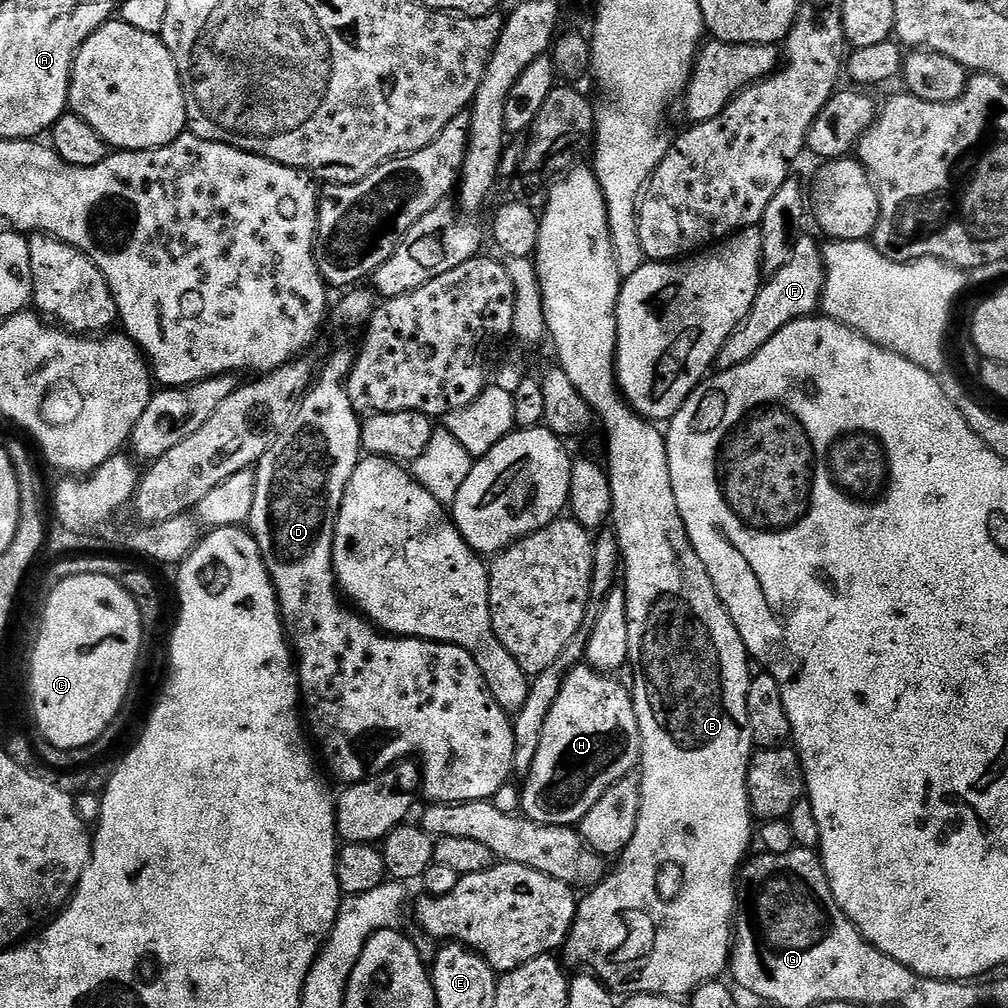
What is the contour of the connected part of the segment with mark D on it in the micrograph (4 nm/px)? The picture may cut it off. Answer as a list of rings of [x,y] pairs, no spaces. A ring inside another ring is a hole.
[[[344,344],[344,345],[342,345],[342,346],[341,346],[341,348],[336,348],[336,349],[334,349],[334,350],[333,350],[333,352],[332,352],[332,353],[330,353],[330,354],[329,354],[329,356],[328,356],[328,361],[326,361],[326,362],[325,362],[325,364],[324,364],[324,368],[323,368],[323,364],[322,364],[322,367],[321,367],[321,368],[320,368],[320,369],[319,369],[319,372],[318,372],[318,375],[317,375],[317,376],[316,376],[316,377],[315,377],[315,380],[314,380],[314,383],[313,383],[313,385],[312,385],[312,387],[311,387],[311,388],[309,388],[309,389],[308,389],[308,393],[306,393],[306,394],[305,394],[305,395],[304,395],[304,400],[303,400],[303,401],[302,401],[302,403],[300,403],[300,404],[299,404],[299,406],[298,406],[298,407],[297,407],[297,408],[296,408],[296,413],[294,413],[294,414],[293,414],[293,416],[292,416],[292,420],[291,420],[291,421],[290,421],[290,422],[289,422],[289,424],[288,424],[288,425],[287,425],[287,426],[286,426],[286,427],[285,427],[285,428],[284,428],[284,429],[282,429],[282,431],[280,431],[280,433],[279,433],[279,434],[278,434],[278,438],[277,438],[277,439],[276,439],[276,441],[275,441],[275,442],[274,442],[274,443],[273,443],[273,444],[272,444],[272,445],[271,445],[271,446],[270,446],[270,450],[266,450],[266,454],[265,454],[265,455],[264,455],[264,456],[263,456],[263,458],[261,458],[261,459],[260,459],[260,463],[259,463],[259,464],[257,464],[257,465],[255,465],[255,468],[254,468],[254,471],[255,471],[255,473],[256,473],[256,489],[255,489],[255,490],[254,490],[254,506],[253,506],[253,507],[252,507],[252,509],[251,509],[251,510],[250,510],[250,518],[249,518],[249,519],[248,519],[248,523],[247,523],[247,525],[246,525],[246,527],[247,527],[247,529],[248,529],[248,531],[249,531],[249,532],[251,532],[251,533],[252,533],[252,537],[253,537],[253,538],[254,538],[254,539],[256,539],[256,541],[257,541],[257,542],[258,542],[258,550],[259,550],[259,551],[260,551],[260,553],[261,553],[261,554],[262,554],[262,558],[263,558],[263,559],[264,559],[264,565],[265,565],[265,566],[266,566],[266,570],[267,570],[267,571],[268,571],[268,573],[269,573],[269,574],[270,574],[270,578],[271,578],[271,579],[272,579],[272,585],[273,585],[273,586],[274,586],[274,590],[275,590],[275,591],[276,591],[276,597],[277,597],[277,598],[278,598],[278,602],[279,602],[279,603],[280,603],[280,618],[281,618],[281,620],[283,620],[283,622],[284,622],[284,631],[285,631],[285,633],[286,633],[286,635],[287,635],[287,637],[288,637],[288,639],[289,639],[289,641],[290,641],[290,647],[291,647],[291,649],[292,649],[292,651],[293,651],[293,653],[294,653],[294,663],[295,663],[295,665],[296,665],[296,667],[297,667],[297,669],[298,669],[298,675],[299,675],[299,678],[300,678],[300,695],[301,695],[301,697],[302,697],[302,704],[303,704],[303,707],[304,707],[304,708],[305,708],[305,709],[306,709],[306,724],[307,724],[307,727],[308,727],[308,728],[309,728],[309,729],[310,729],[310,736],[311,736],[311,739],[312,739],[312,740],[313,740],[313,741],[314,741],[314,744],[315,744],[315,747],[316,747],[316,748],[317,748],[317,749],[318,749],[318,752],[319,752],[319,748],[318,748],[318,747],[320,747],[320,752],[321,752],[321,753],[320,753],[320,752],[319,752],[319,755],[320,755],[320,756],[321,756],[321,757],[322,757],[322,760],[323,760],[323,756],[322,756],[322,755],[324,755],[324,760],[325,760],[325,762],[326,762],[326,763],[328,763],[328,768],[329,768],[329,770],[330,770],[330,771],[332,771],[332,772],[333,772],[333,774],[334,774],[334,775],[336,775],[336,776],[337,776],[337,778],[338,778],[338,779],[340,779],[340,780],[344,780],[344,781],[343,781],[343,783],[344,783],[344,784],[345,784],[345,785],[349,785],[349,784],[361,784],[361,782],[363,782],[363,781],[364,781],[364,780],[371,780],[371,779],[372,779],[372,777],[373,777],[373,776],[377,776],[377,775],[378,775],[378,774],[379,774],[379,772],[384,772],[384,771],[385,771],[385,770],[387,770],[387,769],[388,769],[388,768],[391,768],[391,767],[392,767],[392,765],[393,765],[393,764],[395,764],[395,763],[396,763],[396,761],[397,761],[397,760],[406,760],[406,759],[409,759],[409,758],[415,758],[415,759],[416,759],[416,760],[417,760],[417,761],[418,761],[418,763],[419,763],[419,765],[420,765],[420,779],[421,779],[421,781],[422,781],[422,792],[423,792],[423,795],[424,795],[424,796],[425,796],[425,797],[426,797],[426,796],[427,796],[427,795],[428,795],[428,796],[429,796],[429,797],[428,797],[428,798],[427,798],[427,799],[428,799],[428,800],[429,800],[429,801],[431,801],[431,803],[434,803],[434,804],[461,804],[461,803],[462,803],[462,802],[474,802],[474,801],[475,801],[475,800],[491,800],[491,798],[492,798],[492,796],[493,796],[493,795],[494,795],[494,794],[498,794],[498,790],[502,790],[502,786],[503,786],[503,785],[504,785],[504,784],[507,784],[507,783],[509,783],[509,781],[511,781],[511,780],[512,780],[512,779],[513,779],[513,776],[514,776],[514,773],[513,773],[513,770],[512,770],[512,763],[513,763],[513,762],[514,762],[514,730],[513,730],[513,729],[512,729],[512,716],[511,716],[511,715],[509,715],[509,713],[506,713],[506,712],[504,712],[504,711],[503,711],[503,710],[502,710],[502,706],[498,706],[498,702],[494,702],[494,698],[493,698],[493,697],[492,697],[492,695],[491,695],[491,694],[490,694],[490,690],[489,690],[489,689],[488,689],[488,687],[487,687],[487,686],[486,686],[486,678],[485,678],[485,677],[484,677],[484,675],[483,675],[483,674],[482,674],[482,670],[481,670],[481,669],[480,669],[480,664],[479,664],[479,663],[478,663],[478,662],[474,662],[474,658],[473,658],[473,657],[472,657],[472,656],[471,656],[471,654],[469,654],[469,652],[468,652],[468,651],[467,651],[467,650],[465,650],[465,649],[464,649],[464,648],[459,648],[459,647],[458,647],[458,646],[454,646],[454,645],[453,645],[453,644],[443,644],[443,643],[442,643],[442,642],[438,642],[438,641],[437,641],[437,640],[415,640],[415,639],[414,639],[414,637],[413,637],[413,636],[389,636],[389,635],[387,635],[387,634],[385,634],[385,633],[383,633],[383,632],[381,632],[381,631],[380,631],[380,629],[379,629],[379,628],[377,628],[377,627],[376,627],[376,625],[375,625],[375,624],[373,624],[373,623],[372,623],[372,621],[371,621],[371,620],[369,620],[369,619],[367,619],[367,618],[365,618],[365,617],[364,617],[364,616],[363,616],[363,615],[361,615],[361,613],[360,613],[360,612],[359,612],[359,611],[356,611],[356,610],[353,610],[353,609],[352,609],[352,608],[351,608],[351,607],[349,607],[349,605],[348,605],[348,604],[347,604],[347,603],[345,603],[345,601],[344,601],[344,600],[343,600],[343,599],[342,599],[342,593],[341,593],[341,591],[340,591],[340,589],[339,589],[339,587],[338,587],[338,585],[337,585],[337,583],[336,583],[336,575],[335,575],[335,574],[334,574],[334,566],[333,566],[333,565],[332,565],[332,555],[333,555],[333,554],[334,554],[334,526],[335,526],[335,525],[336,525],[336,519],[337,519],[337,518],[338,518],[338,510],[339,510],[339,509],[340,509],[340,507],[341,507],[341,506],[342,506],[342,498],[343,498],[343,497],[344,497],[344,491],[345,491],[345,490],[346,490],[346,486],[347,486],[347,485],[348,485],[348,483],[349,483],[349,482],[350,482],[350,478],[351,478],[351,477],[352,477],[352,475],[353,475],[353,474],[354,474],[354,470],[355,470],[355,469],[356,469],[356,467],[357,467],[357,466],[358,466],[358,465],[359,465],[359,464],[360,464],[360,462],[361,462],[361,459],[362,459],[362,449],[361,449],[361,447],[360,447],[360,426],[361,426],[361,423],[362,423],[362,420],[361,420],[361,417],[360,417],[360,416],[359,416],[359,415],[358,415],[358,413],[356,413],[356,411],[355,411],[355,410],[354,410],[354,406],[353,406],[353,405],[352,405],[352,403],[351,403],[351,402],[350,402],[350,394],[349,394],[349,393],[348,393],[348,386],[347,386],[347,382],[348,382],[348,375],[349,375],[349,374],[350,374],[350,370],[351,370],[351,369],[352,369],[352,367],[353,367],[353,366],[354,366],[354,362],[355,362],[355,361],[356,361],[356,354],[357,354],[357,349],[356,349],[356,348],[355,348],[355,347],[353,347],[353,348],[351,348],[351,346],[350,346],[350,345],[348,345],[348,344]]]

